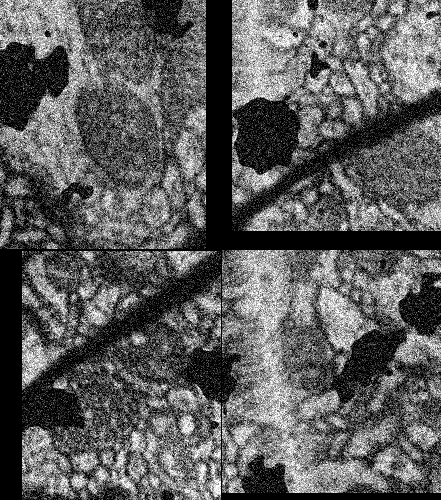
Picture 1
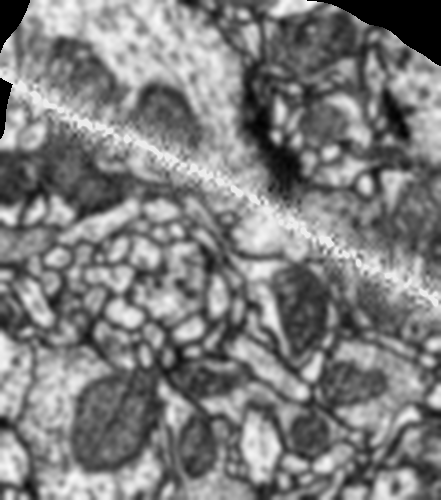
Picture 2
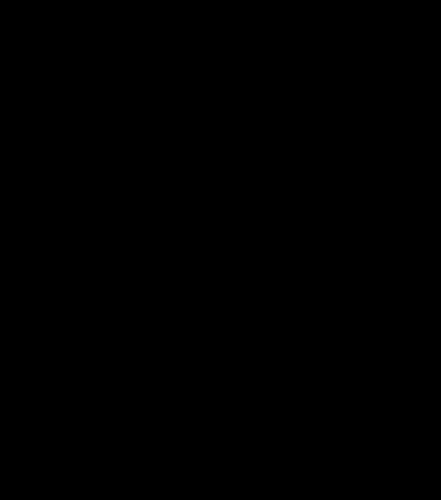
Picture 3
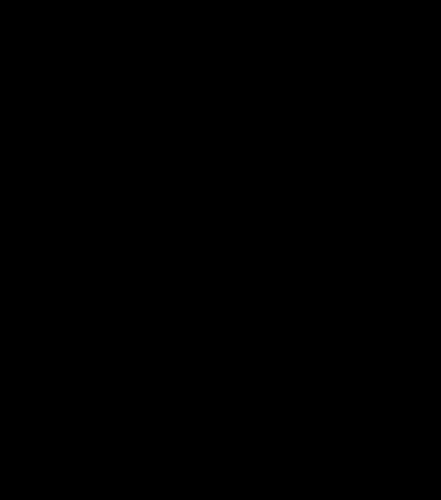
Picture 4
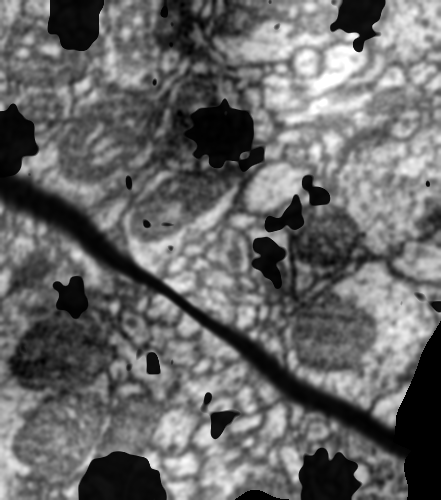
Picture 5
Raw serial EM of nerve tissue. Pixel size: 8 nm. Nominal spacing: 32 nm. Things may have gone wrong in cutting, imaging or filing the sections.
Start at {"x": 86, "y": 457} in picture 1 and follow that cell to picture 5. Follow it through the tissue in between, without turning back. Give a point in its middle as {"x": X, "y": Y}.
{"x": 44, "y": 5}

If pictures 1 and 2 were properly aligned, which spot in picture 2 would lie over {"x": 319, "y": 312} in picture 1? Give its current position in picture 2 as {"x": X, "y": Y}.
{"x": 267, "y": 423}

